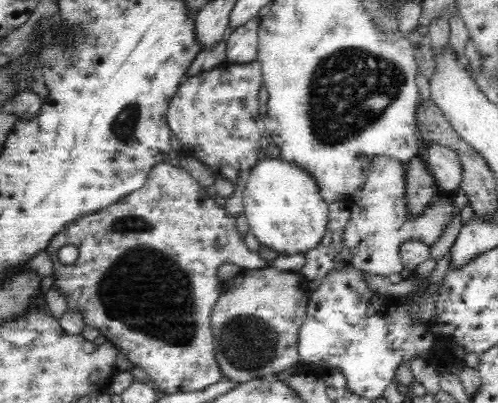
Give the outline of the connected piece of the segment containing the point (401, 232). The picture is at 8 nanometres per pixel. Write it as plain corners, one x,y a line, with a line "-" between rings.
388,156
368,157
372,162
369,174
365,177
363,187
352,196
348,209
351,219
343,233
347,249
353,254
353,265
361,272
388,277
399,274
406,279
410,273
401,262
399,246
405,241
417,240
430,246
443,233
455,215
455,205
449,199
440,196
433,199
420,216
411,217
406,211
405,167
399,160

